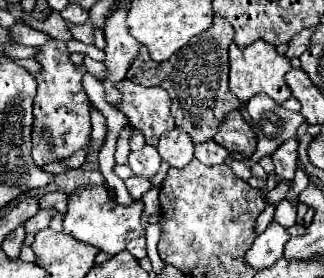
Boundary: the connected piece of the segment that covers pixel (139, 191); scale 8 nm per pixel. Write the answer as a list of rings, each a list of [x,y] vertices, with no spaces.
[[[132,176],[132,178],[124,180],[124,182],[126,182],[126,188],[128,188],[128,192],[130,192],[130,196],[134,200],[140,200],[152,188],[150,180],[144,180],[144,178],[138,178],[138,176]]]

